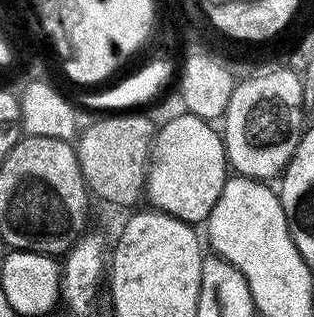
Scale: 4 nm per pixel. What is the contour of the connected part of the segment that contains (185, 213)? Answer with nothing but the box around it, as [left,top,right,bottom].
[145,113,229,225]

